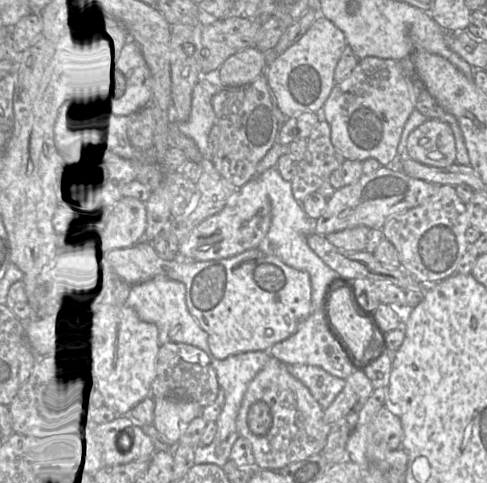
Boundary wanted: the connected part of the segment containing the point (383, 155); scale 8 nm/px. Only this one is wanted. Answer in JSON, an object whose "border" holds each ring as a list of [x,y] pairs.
{"border":[[[366,57],[359,61],[352,73],[342,82],[335,84],[322,107],[322,117],[331,128],[331,142],[346,160],[378,160],[382,166],[398,156],[397,147],[403,128],[416,109],[416,93],[412,80],[404,75],[399,61]]]}

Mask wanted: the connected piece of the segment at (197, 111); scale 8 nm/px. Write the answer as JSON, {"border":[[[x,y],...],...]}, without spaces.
{"border":[[[203,79],[195,84],[191,95],[191,110],[188,119],[177,124],[178,130],[191,138],[204,158],[211,160],[208,135],[215,124],[211,99],[222,87]]]}

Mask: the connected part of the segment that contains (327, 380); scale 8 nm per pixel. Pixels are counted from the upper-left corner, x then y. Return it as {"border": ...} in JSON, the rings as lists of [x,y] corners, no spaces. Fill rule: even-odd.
{"border":[[[288,365],[290,374],[308,388],[323,410],[327,409],[345,386],[345,380],[317,366]]]}

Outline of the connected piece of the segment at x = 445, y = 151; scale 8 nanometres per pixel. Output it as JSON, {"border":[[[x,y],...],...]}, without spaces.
{"border":[[[427,119],[415,128],[407,139],[407,157],[438,168],[456,163],[454,134],[448,123],[440,119]]]}

